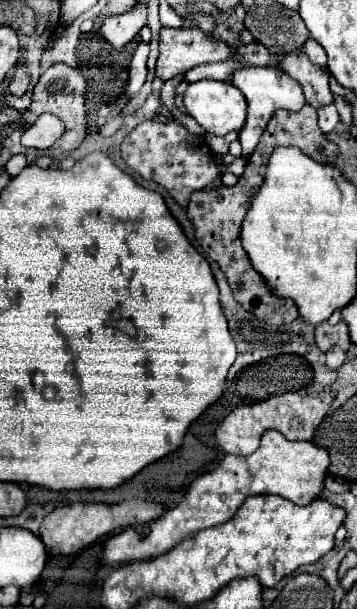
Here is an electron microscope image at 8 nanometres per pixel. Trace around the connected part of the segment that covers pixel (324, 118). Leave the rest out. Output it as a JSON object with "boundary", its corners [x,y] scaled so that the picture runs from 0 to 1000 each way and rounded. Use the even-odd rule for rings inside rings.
{"boundary":[[[913,172],[913,176],[891,179],[891,205],[908,218],[930,215],[947,202],[952,202],[952,192],[947,192],[947,182],[936,172]]]}

